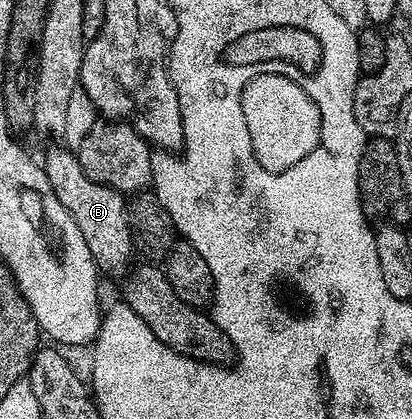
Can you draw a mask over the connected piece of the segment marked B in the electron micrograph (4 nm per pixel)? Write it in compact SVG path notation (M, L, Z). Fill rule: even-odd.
M64 146L50 149L48 157L43 157L42 167L46 178L50 178L54 194L58 194L58 202L70 210L70 218L74 218L78 230L82 230L82 238L86 238L86 246L90 246L90 254L96 259L97 269L101 273L109 272L112 276L123 277L129 271L134 257L125 193L91 181L79 165L77 153Z

